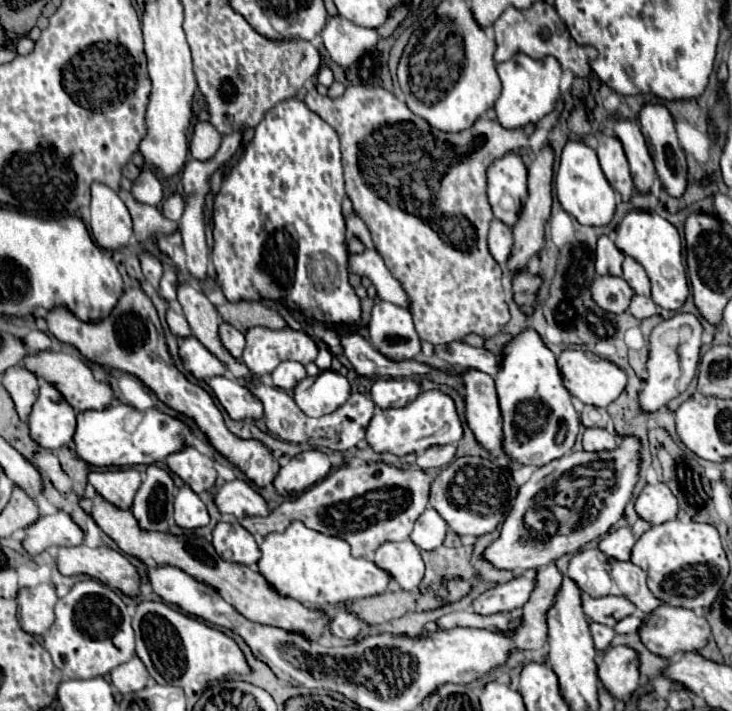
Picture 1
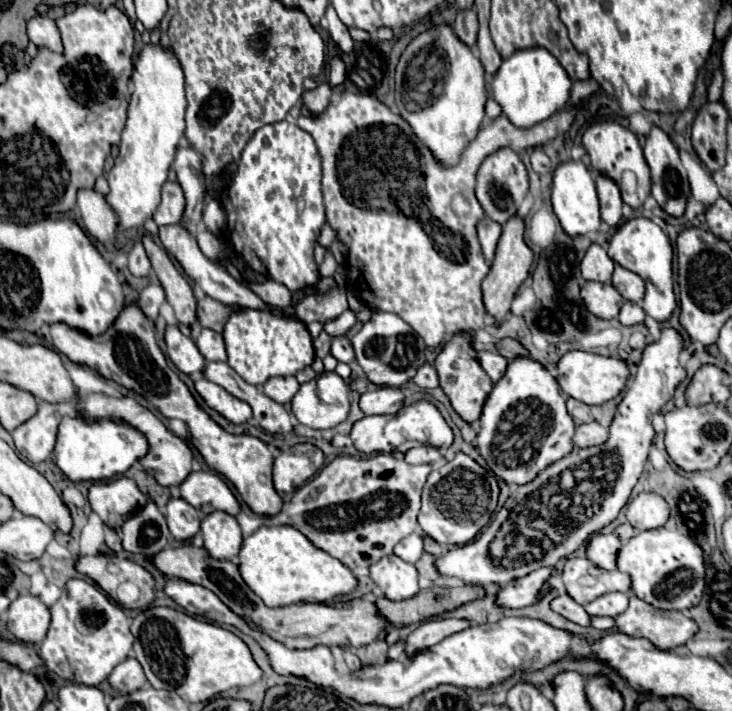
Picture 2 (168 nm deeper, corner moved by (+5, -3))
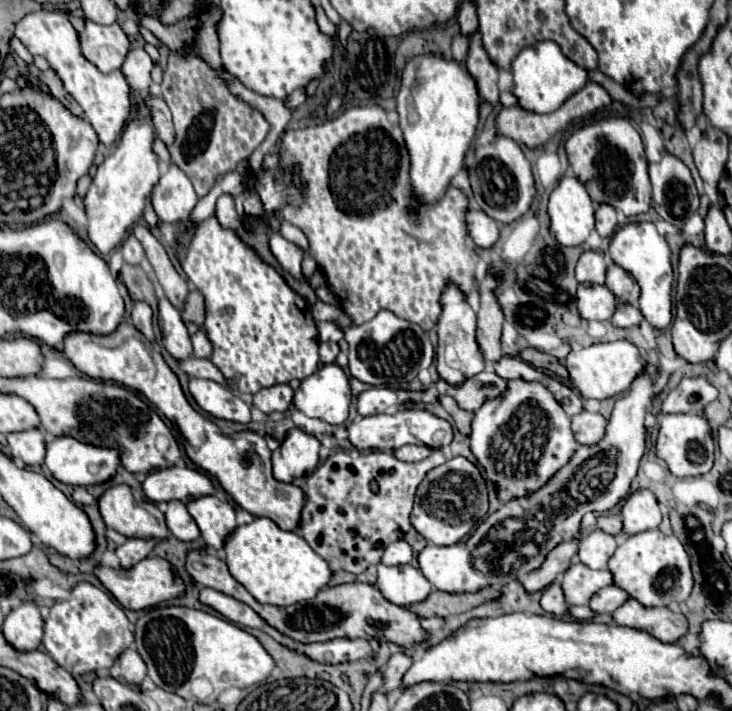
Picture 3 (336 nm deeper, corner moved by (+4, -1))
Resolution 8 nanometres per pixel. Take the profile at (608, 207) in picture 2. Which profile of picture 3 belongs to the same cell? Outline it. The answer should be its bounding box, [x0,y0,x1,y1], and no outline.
[595,204,617,238]

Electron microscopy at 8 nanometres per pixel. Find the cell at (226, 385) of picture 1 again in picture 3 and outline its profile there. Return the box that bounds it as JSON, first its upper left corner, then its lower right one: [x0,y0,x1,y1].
[189,378,251,424]

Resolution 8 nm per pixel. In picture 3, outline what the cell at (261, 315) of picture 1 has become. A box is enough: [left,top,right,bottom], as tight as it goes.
[183,290,205,326]

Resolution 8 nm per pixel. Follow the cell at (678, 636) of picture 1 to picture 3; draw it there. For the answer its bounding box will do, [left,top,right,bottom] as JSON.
[613,598,687,644]

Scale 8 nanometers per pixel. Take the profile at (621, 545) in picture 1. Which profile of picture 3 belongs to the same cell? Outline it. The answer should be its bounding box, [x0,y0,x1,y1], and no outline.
[579,512,619,570]

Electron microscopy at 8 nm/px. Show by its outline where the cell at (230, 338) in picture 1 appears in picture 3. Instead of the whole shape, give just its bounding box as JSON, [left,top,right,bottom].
[191,330,213,358]

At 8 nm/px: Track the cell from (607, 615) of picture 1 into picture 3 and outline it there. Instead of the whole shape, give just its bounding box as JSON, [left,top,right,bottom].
[589,584,629,614]

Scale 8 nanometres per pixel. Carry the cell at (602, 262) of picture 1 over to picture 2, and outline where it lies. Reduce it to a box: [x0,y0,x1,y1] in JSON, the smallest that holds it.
[582,244,614,282]

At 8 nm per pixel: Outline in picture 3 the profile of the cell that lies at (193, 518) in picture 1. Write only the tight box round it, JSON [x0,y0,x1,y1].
[165,500,199,542]

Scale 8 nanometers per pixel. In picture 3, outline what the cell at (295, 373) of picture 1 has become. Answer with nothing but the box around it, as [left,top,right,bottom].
[253,384,293,414]

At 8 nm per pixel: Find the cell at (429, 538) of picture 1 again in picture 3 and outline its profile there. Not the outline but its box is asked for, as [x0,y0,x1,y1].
[381,540,413,566]

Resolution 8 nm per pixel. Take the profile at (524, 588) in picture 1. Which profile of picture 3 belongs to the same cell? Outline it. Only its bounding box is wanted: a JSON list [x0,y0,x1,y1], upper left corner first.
[519,538,579,592]

